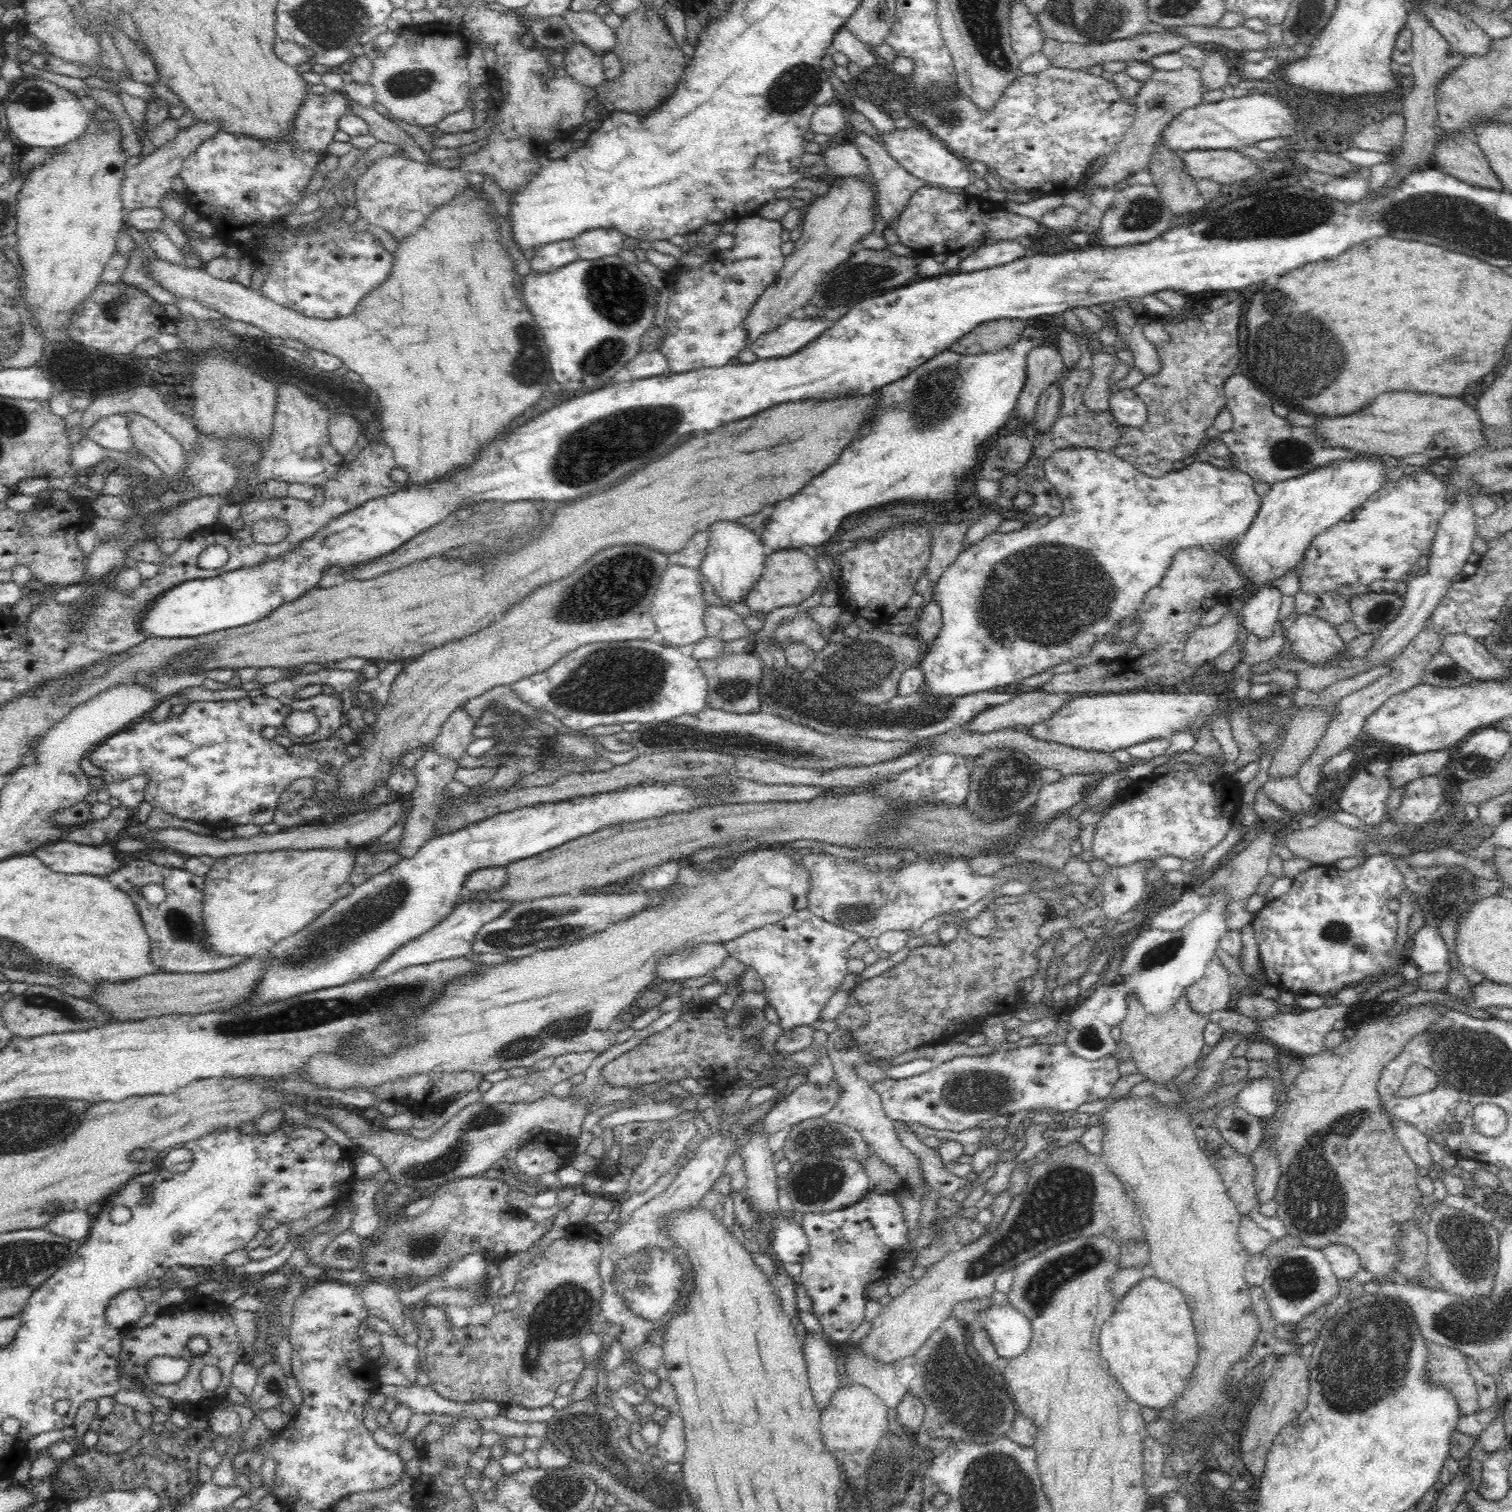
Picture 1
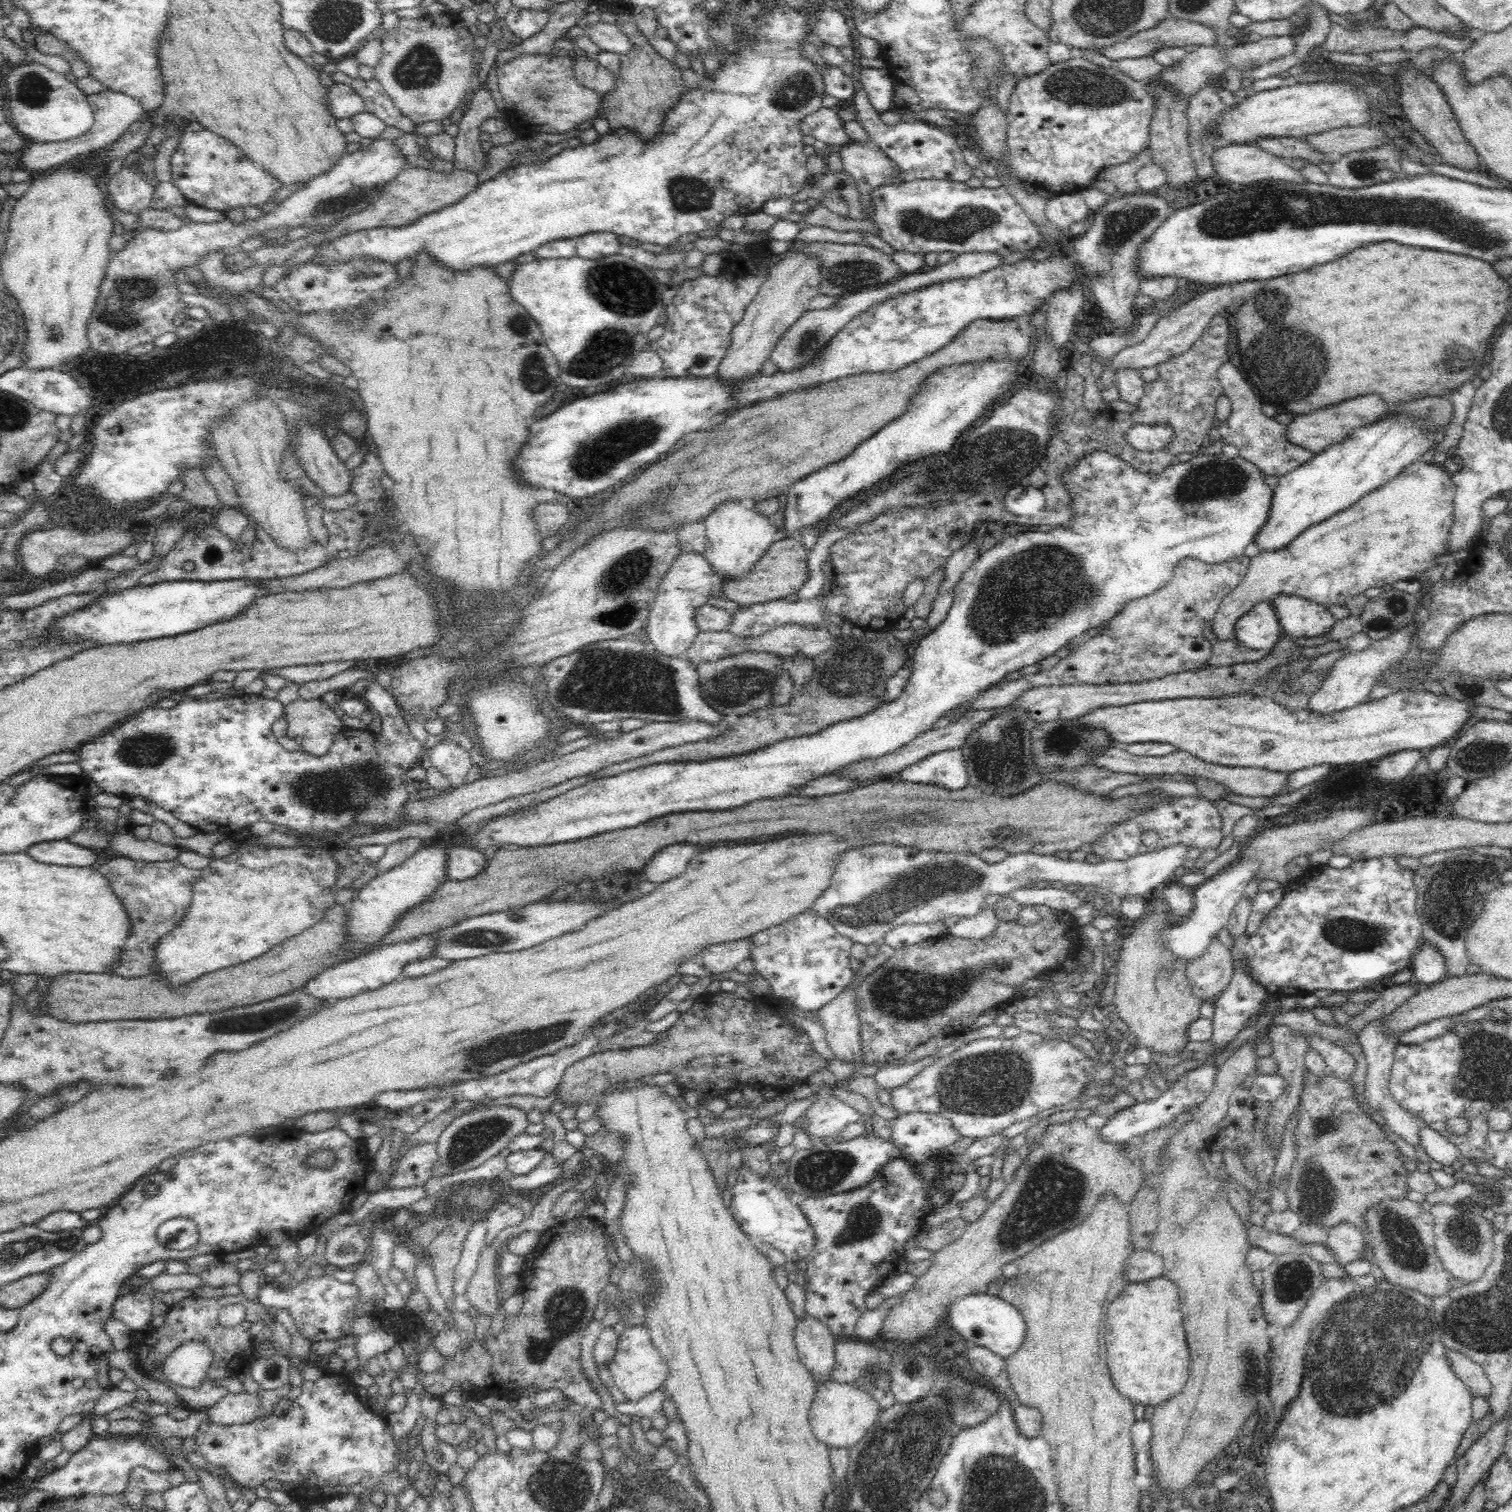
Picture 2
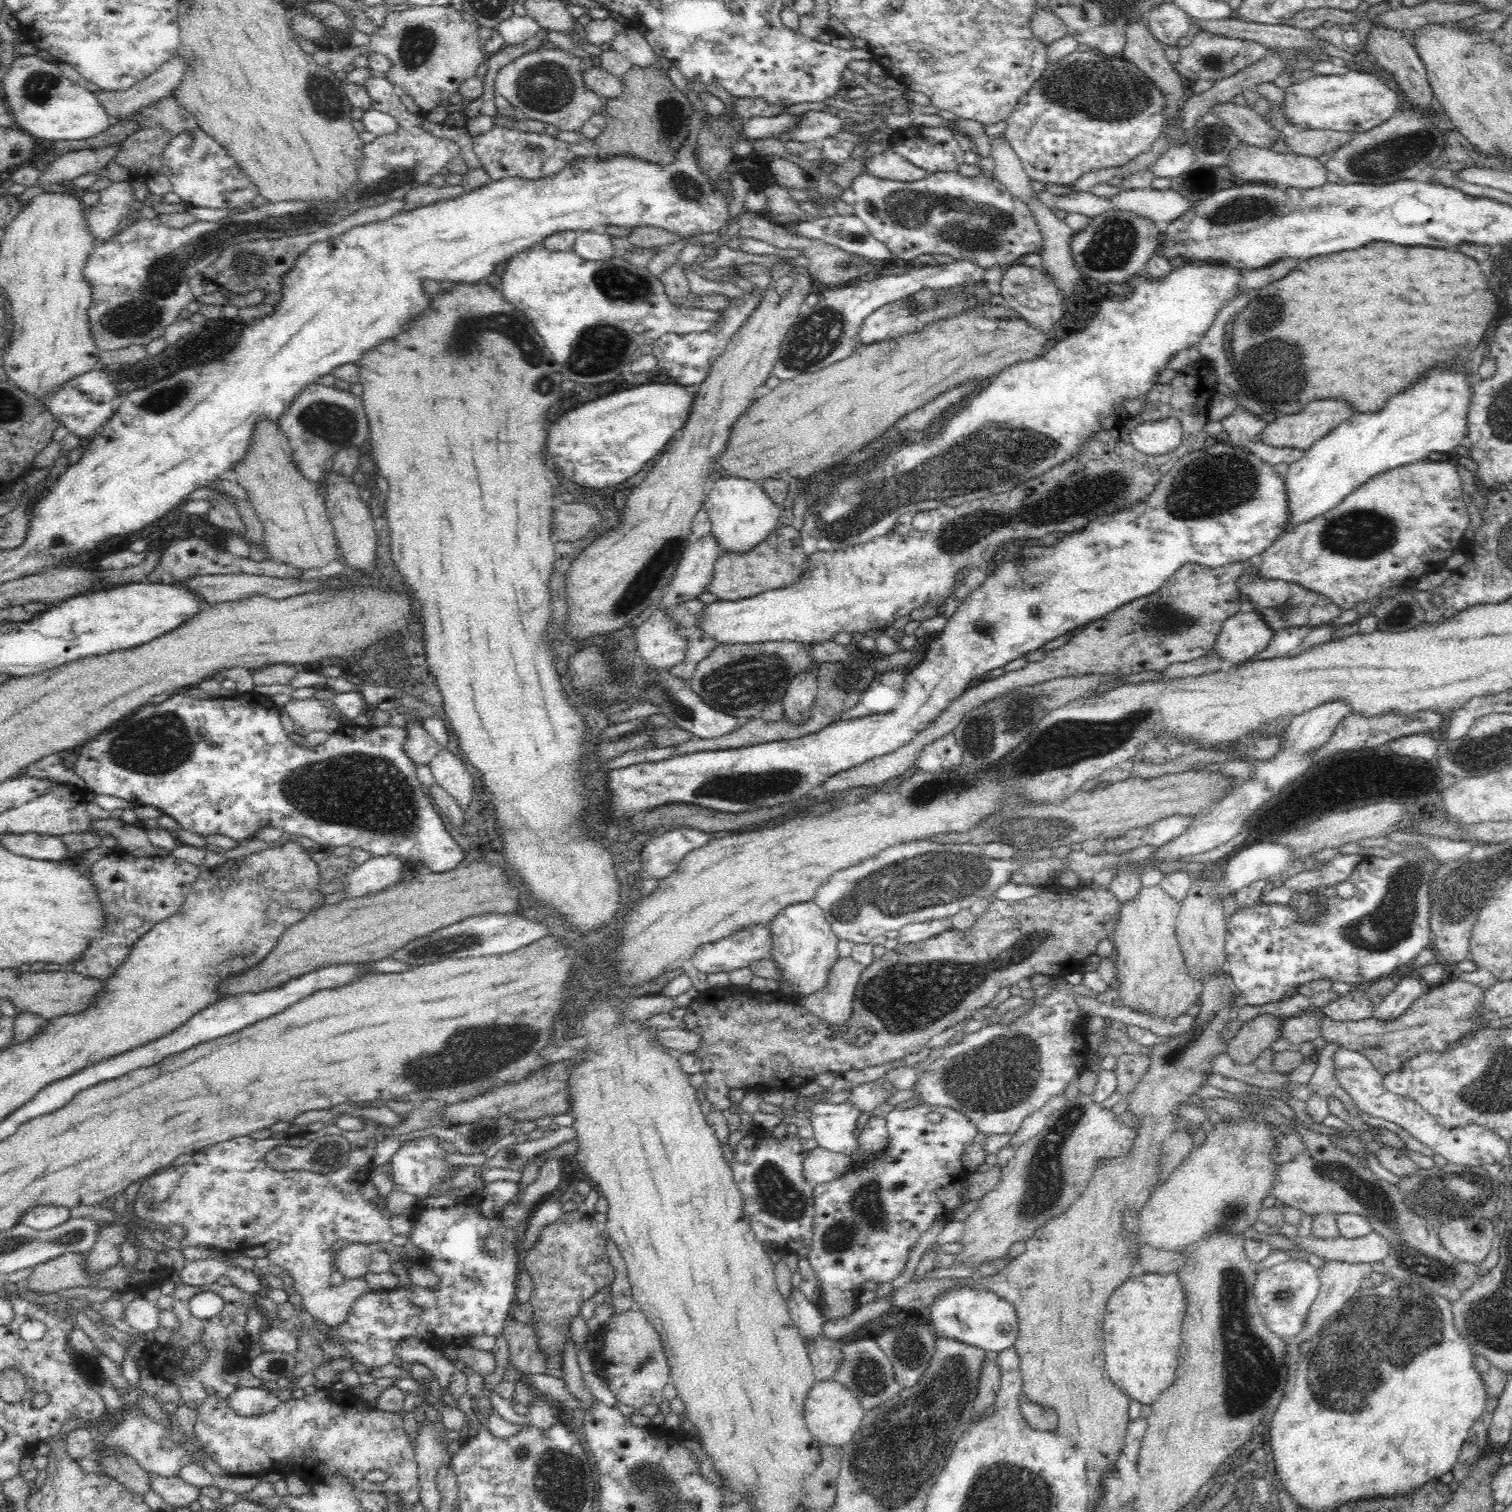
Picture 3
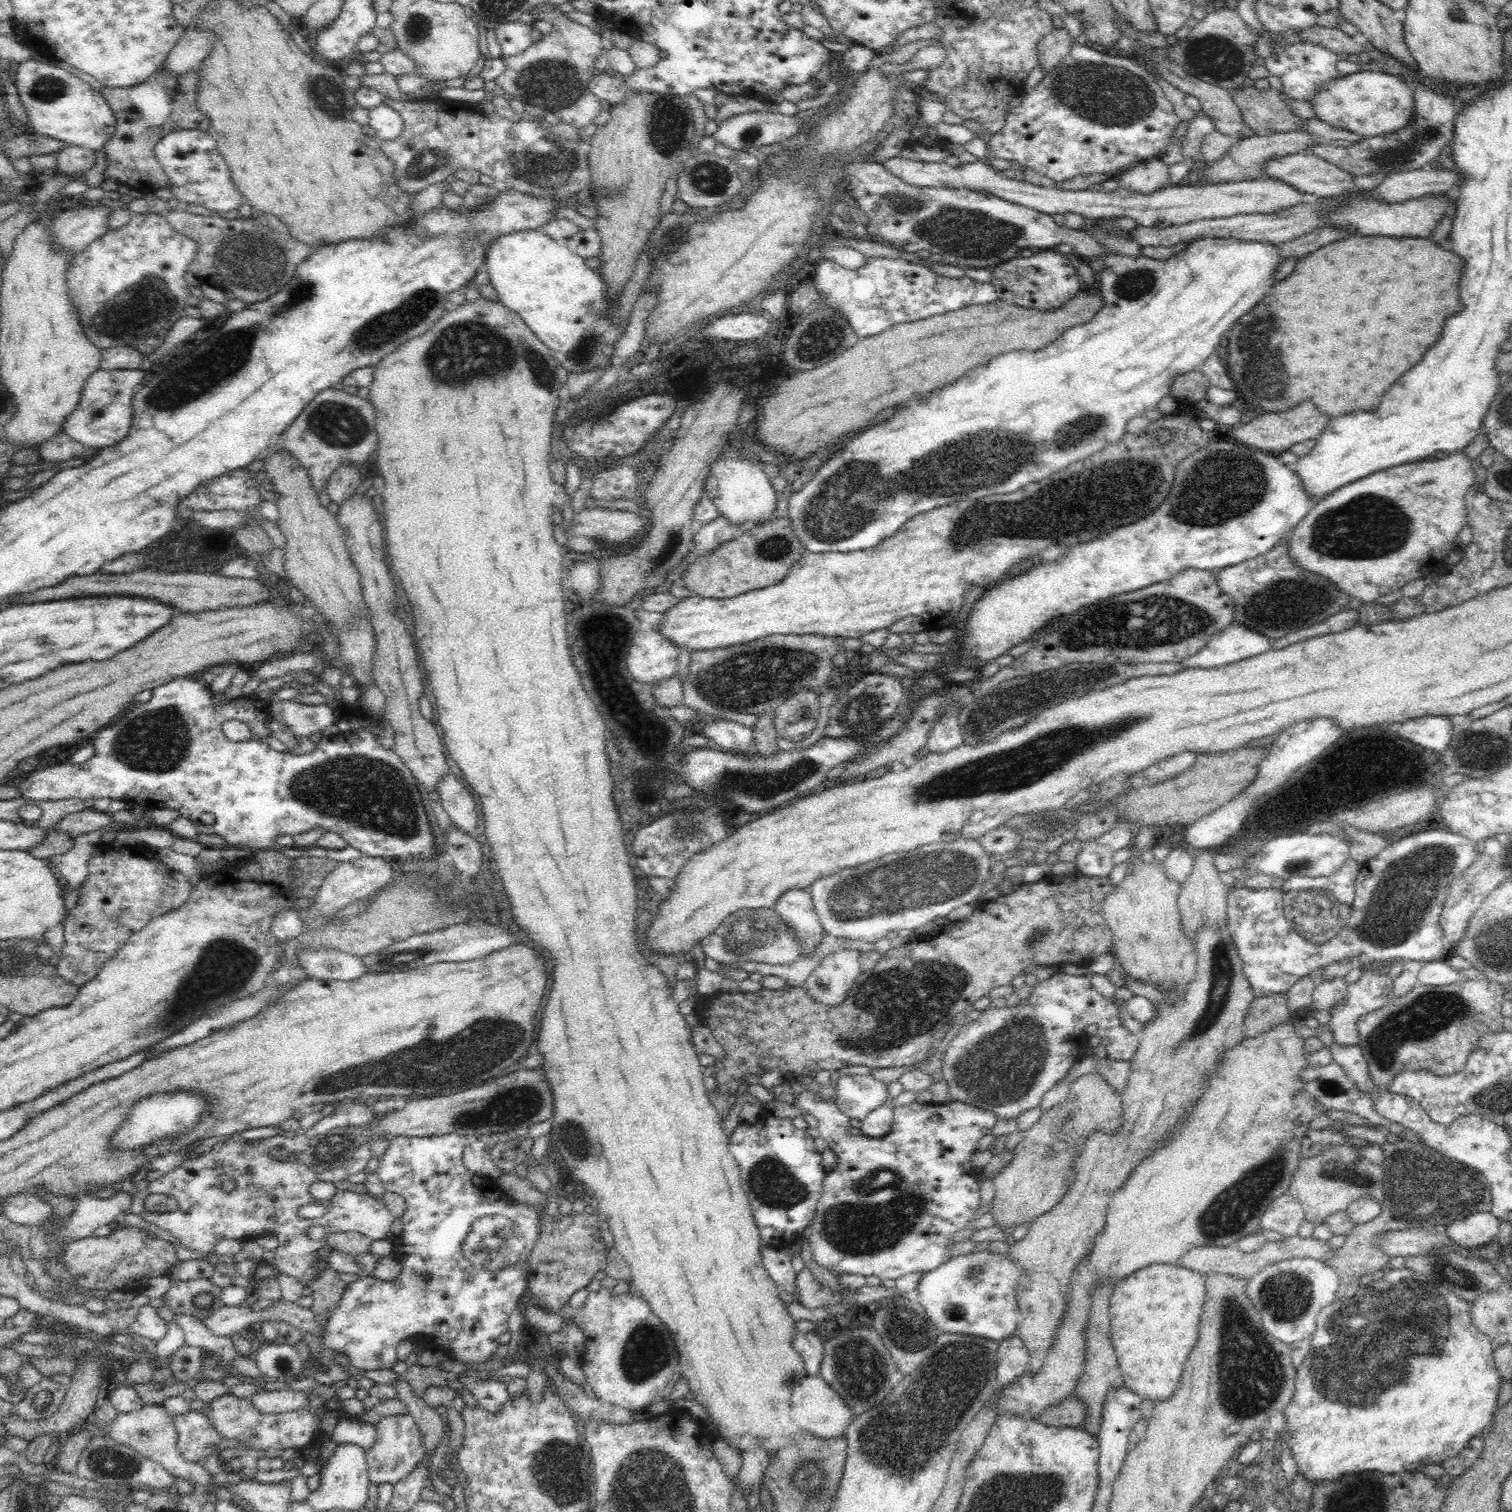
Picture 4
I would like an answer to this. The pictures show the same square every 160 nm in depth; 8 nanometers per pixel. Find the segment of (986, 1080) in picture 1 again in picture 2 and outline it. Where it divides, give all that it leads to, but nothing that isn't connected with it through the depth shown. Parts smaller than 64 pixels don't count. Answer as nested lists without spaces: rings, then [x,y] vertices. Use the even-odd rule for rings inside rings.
[[[1021,1031],[1013,1038],[1000,1035],[997,1038],[972,1040],[950,1055],[936,1059],[934,1064],[916,1074],[908,1084],[892,1090],[891,1105],[899,1113],[918,1111],[940,1114],[950,1119],[953,1127],[962,1136],[979,1139],[1003,1134],[1015,1122],[1078,1099],[1090,1080],[1097,1080],[1098,1085],[1110,1084],[1113,1075],[1114,1064],[1108,1065],[1102,1061],[1099,1065],[1094,1065],[1080,1048],[1074,1047],[1070,1042]]]

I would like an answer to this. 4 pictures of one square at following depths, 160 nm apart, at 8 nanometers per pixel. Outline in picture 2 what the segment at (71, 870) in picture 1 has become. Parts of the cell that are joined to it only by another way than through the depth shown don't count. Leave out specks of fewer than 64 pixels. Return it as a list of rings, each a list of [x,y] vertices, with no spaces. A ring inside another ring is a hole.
[[[66,839],[38,842],[28,846],[26,852],[34,860],[46,864],[89,867],[96,862],[98,854]]]

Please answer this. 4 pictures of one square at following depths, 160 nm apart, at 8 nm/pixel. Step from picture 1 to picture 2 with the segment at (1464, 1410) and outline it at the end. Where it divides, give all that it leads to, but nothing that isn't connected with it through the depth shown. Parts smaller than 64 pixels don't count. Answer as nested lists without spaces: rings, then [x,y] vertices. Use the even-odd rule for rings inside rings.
[[[1452,1349],[1447,1350],[1447,1357],[1460,1380],[1469,1386],[1472,1396],[1488,1399],[1491,1395],[1491,1382],[1484,1369],[1465,1354]]]

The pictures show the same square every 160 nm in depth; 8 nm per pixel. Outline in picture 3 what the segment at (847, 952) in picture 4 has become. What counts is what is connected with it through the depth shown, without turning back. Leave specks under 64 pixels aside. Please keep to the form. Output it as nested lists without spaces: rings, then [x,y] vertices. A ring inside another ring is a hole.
[[[839,956],[828,970],[824,988],[801,996],[803,1006],[831,1026],[842,1029],[848,1025],[848,1016],[852,1016],[852,1002],[863,969],[851,956]]]

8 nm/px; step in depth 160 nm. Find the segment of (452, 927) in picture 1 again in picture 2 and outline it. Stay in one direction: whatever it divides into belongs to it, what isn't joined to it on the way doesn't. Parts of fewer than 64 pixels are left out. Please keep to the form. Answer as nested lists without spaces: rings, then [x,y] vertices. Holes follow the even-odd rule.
[[[429,934],[406,942],[378,947],[364,955],[336,963],[334,966],[324,969],[324,972],[308,980],[305,986],[302,986],[302,989],[312,998],[325,1000],[350,998],[350,996],[366,992],[366,990],[376,990],[376,988],[390,984],[392,980],[401,977],[404,964],[408,964],[412,960],[424,960],[424,958],[432,957],[434,944],[436,944],[434,934]]]

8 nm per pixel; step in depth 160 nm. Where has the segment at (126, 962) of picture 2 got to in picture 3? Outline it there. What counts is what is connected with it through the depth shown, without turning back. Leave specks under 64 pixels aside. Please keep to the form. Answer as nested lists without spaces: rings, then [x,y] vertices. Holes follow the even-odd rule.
[[[114,850],[93,863],[91,881],[96,887],[96,899],[104,911],[104,926],[93,933],[88,948],[80,952],[80,958],[62,969],[91,979],[106,979],[112,976],[132,950],[132,944],[148,932],[160,920],[172,916],[182,904],[201,867],[168,856],[136,856]]]

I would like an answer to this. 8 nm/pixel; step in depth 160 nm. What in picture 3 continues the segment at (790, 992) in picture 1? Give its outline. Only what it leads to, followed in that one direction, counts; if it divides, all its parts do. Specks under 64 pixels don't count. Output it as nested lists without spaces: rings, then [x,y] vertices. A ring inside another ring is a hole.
[[[813,901],[796,902],[781,908],[770,922],[773,949],[771,958],[774,959],[787,982],[797,990],[797,994],[808,996],[828,982],[828,970],[839,958],[838,937],[830,928],[823,915],[823,910]]]

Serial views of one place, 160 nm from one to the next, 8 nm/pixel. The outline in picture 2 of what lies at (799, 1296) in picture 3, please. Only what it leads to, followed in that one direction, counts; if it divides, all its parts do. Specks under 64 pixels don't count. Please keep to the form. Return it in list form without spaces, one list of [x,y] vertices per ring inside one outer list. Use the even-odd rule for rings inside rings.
[[[808,1315],[796,1320],[795,1345],[801,1363],[819,1383],[830,1381],[830,1370],[834,1366],[835,1335],[820,1320]]]

